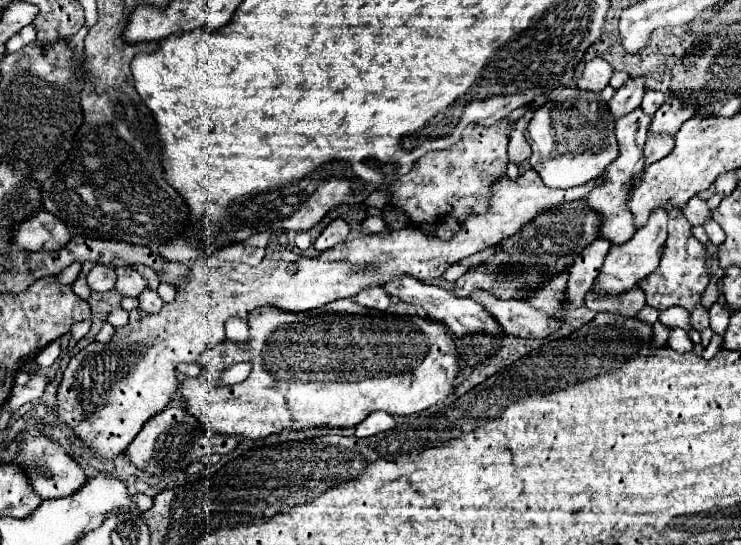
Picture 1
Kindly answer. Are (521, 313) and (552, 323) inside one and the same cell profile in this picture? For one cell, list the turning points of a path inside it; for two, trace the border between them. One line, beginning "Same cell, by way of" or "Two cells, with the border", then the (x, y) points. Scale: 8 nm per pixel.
Same cell, by way of (550, 330)

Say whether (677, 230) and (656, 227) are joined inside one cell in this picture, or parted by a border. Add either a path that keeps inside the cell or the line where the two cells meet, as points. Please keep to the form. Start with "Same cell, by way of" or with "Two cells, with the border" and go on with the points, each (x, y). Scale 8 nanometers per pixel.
Two cells, with the border (638, 285), (642, 279), (652, 274), (660, 264), (668, 236), (668, 210)

